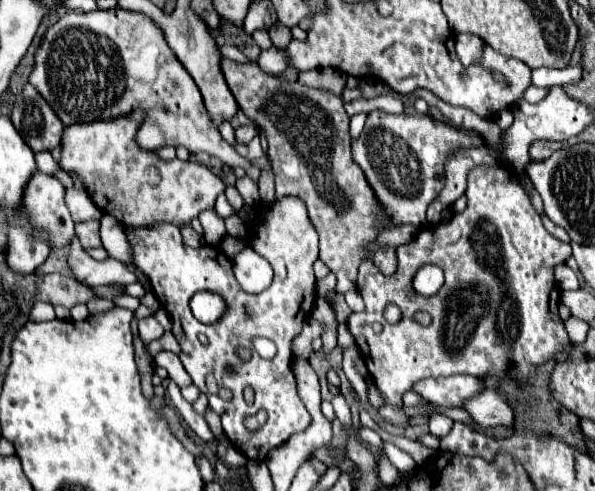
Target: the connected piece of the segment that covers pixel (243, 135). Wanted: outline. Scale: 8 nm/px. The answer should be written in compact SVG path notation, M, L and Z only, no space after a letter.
M241 125L235 129L237 143L249 143L255 135L259 135L259 129L255 125Z

